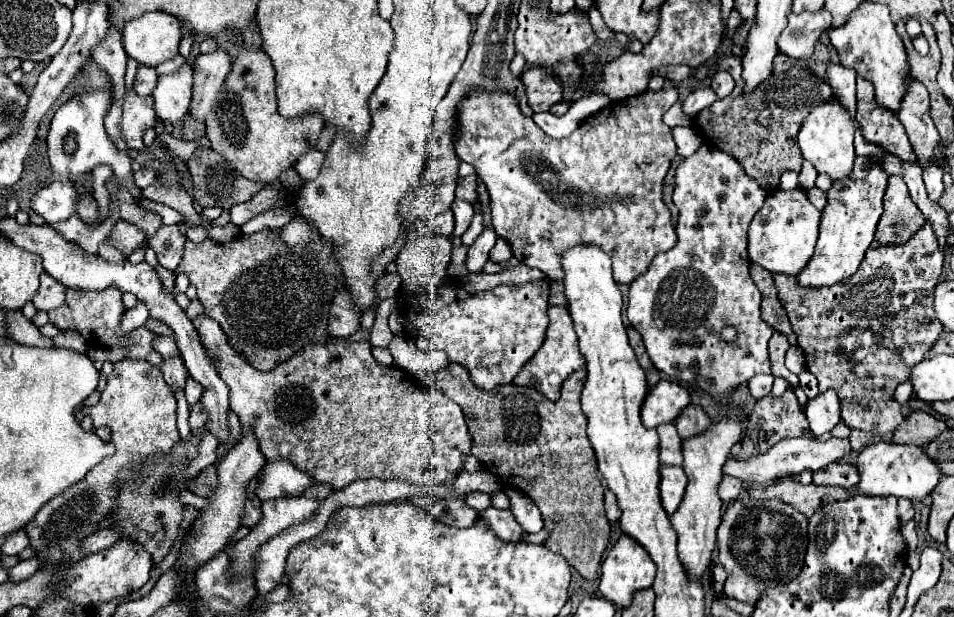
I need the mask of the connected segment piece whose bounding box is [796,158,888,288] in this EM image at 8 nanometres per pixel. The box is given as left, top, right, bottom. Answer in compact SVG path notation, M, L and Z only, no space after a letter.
M856 158L852 176L848 176L848 180L840 180L832 184L832 188L828 190L826 208L822 210L816 250L808 266L804 266L804 270L796 276L798 286L802 288L834 286L840 280L852 276L860 268L864 260L864 252L870 248L874 240L874 230L882 214L882 196L884 196L886 180L888 176L884 176L884 172L880 172L880 168L872 164L872 160Z

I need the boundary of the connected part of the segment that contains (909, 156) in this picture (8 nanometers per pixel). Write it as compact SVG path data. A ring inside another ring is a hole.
M858 80L856 120L860 122L866 140L876 142L886 152L896 154L904 162L912 164L918 162L904 132L904 126L900 124L900 120L892 110L878 106L878 102L874 100L874 88L872 84L868 84L868 80Z

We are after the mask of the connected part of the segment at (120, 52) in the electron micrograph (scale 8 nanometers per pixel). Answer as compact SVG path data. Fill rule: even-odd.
M108 26L108 34L96 48L92 48L92 58L112 76L116 94L124 94L124 72L126 72L126 52L122 48L122 34L114 26Z

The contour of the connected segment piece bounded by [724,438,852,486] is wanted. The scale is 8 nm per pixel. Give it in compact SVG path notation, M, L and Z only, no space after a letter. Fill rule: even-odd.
M788 438L788 440L782 440L778 442L776 446L772 446L768 452L764 454L758 454L754 458L748 458L746 462L744 460L736 460L736 458L730 458L726 464L724 464L724 474L726 476L734 476L746 484L768 484L780 476L798 476L802 470L810 468L810 470L820 470L824 466L828 466L830 462L840 462L844 456L848 456L852 452L852 446L850 446L850 440L844 438L830 438L828 442L820 442L820 440L810 440L810 438Z

